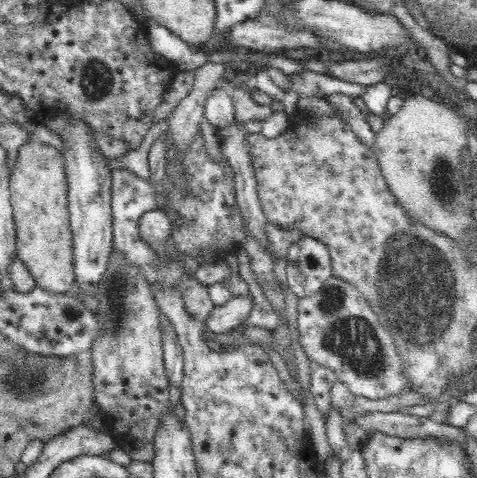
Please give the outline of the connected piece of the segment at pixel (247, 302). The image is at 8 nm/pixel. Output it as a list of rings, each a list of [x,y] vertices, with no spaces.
[[[233,296],[224,306],[215,306],[207,318],[207,326],[215,334],[226,334],[242,325],[254,308],[252,296]]]

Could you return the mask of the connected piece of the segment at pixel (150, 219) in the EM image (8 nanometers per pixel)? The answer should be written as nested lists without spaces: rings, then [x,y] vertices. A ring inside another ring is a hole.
[[[160,209],[150,210],[144,213],[138,221],[138,232],[155,254],[166,256],[170,253],[166,250],[166,240],[171,234],[171,220]]]

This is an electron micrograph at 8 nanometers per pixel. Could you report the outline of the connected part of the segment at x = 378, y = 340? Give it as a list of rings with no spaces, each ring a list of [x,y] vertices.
[[[330,277],[322,288],[314,295],[299,298],[298,330],[300,345],[312,365],[322,365],[336,374],[350,393],[354,396],[366,397],[370,400],[388,398],[403,394],[405,385],[404,361],[396,351],[396,344],[388,331],[380,326],[377,314],[365,300],[365,296],[352,284],[338,278]]]

